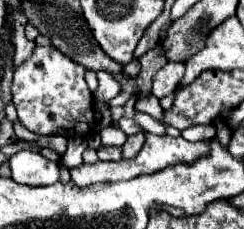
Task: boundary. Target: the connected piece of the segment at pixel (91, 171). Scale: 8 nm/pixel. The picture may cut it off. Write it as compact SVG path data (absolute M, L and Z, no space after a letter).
M147 134L147 142L145 146L141 148L141 152L135 156L135 158L129 158L129 160L117 160L117 162L97 162L97 164L81 164L79 168L73 168L71 170L71 180L75 184L79 184L81 188L83 186L89 186L89 184L97 184L97 182L117 182L117 180L131 180L135 176L141 176L141 174L153 174L153 172L159 172L167 166L173 166L173 164L193 164L195 160L199 160L201 156L207 156L209 148L211 148L211 142L215 138L209 138L209 140L199 140L199 142L189 142L185 138L171 138L171 136L155 136L155 134Z

